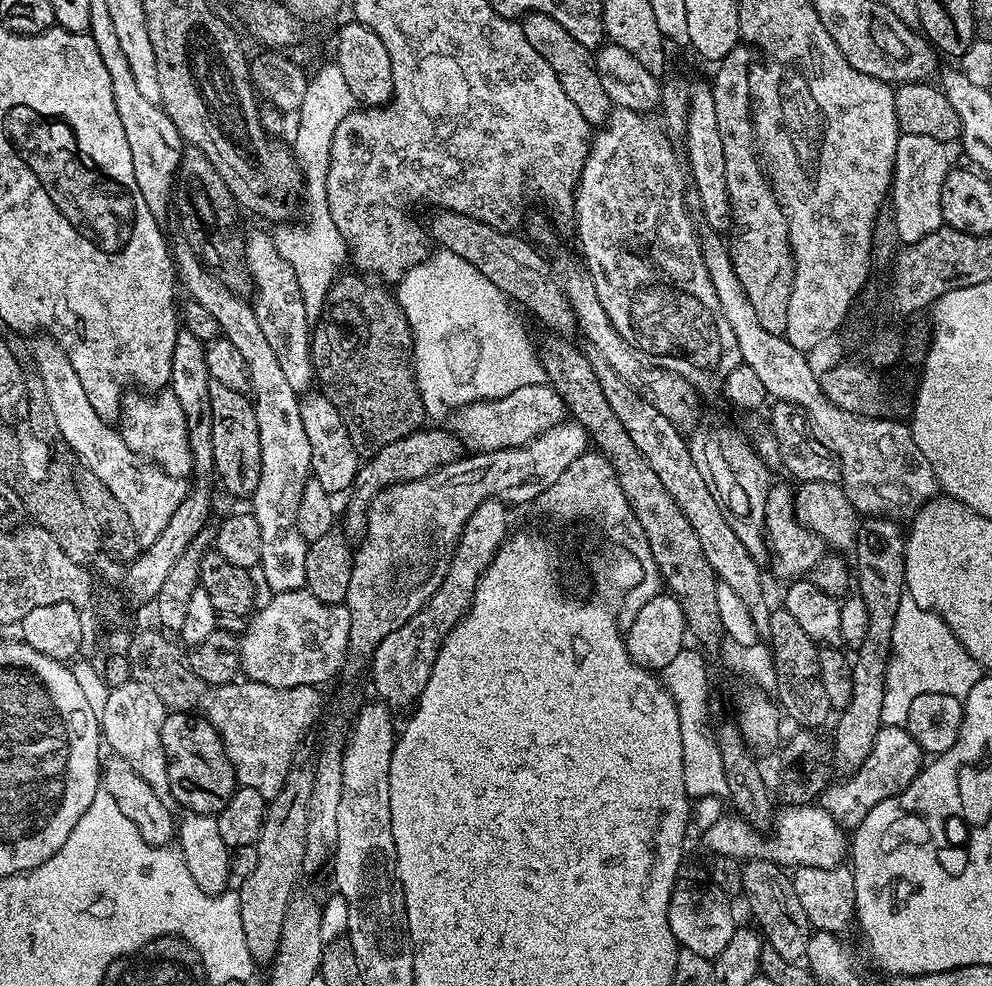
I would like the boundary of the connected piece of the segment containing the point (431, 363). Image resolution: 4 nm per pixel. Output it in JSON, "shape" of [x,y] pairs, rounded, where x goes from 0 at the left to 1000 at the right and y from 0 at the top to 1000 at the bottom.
{"shape":[[[449,254],[441,256],[441,260],[440,257],[432,259],[430,264],[414,272],[401,286],[404,304],[418,334],[423,389],[435,418],[451,423],[461,414],[483,406],[505,406],[510,400],[522,396],[522,391],[549,388],[548,373],[541,356],[524,335],[512,301],[506,298],[506,294],[502,294],[502,290],[498,290],[498,286],[494,286],[494,282],[470,266],[469,262]]]}

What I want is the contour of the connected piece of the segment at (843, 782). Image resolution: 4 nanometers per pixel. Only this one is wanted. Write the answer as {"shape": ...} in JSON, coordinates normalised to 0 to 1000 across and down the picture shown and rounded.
{"shape":[[[905,734],[889,736],[881,748],[881,759],[877,761],[869,777],[865,777],[865,781],[858,787],[836,795],[826,808],[826,818],[836,824],[848,840],[862,842],[869,830],[873,830],[873,826],[877,826],[877,822],[885,817],[885,813],[913,801],[913,797],[917,797],[917,793],[921,793],[921,789],[927,784],[932,771],[932,764],[925,757],[925,753],[921,753],[914,737]]]}

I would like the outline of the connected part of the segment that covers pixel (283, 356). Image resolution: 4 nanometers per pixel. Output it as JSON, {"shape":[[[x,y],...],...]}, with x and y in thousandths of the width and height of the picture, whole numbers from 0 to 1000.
{"shape":[[[250,235],[246,240],[246,261],[250,267],[250,279],[253,280],[258,296],[256,311],[260,331],[264,331],[264,339],[268,347],[272,347],[272,355],[280,363],[280,371],[284,371],[284,379],[288,379],[288,387],[299,400],[306,400],[317,389],[317,370],[315,367],[315,347],[313,344],[313,323],[308,318],[308,310],[304,306],[304,298],[300,294],[300,282],[292,270],[280,258],[273,238],[266,235]]]}

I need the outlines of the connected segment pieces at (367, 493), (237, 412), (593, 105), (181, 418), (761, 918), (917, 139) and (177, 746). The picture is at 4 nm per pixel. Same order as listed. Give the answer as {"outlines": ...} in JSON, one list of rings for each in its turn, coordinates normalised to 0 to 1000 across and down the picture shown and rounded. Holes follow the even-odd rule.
{"outlines":[[[[439,432],[428,438],[418,438],[409,444],[401,444],[401,448],[393,448],[385,456],[374,459],[369,469],[364,470],[363,478],[350,504],[351,516],[347,519],[345,539],[352,549],[359,550],[366,545],[367,535],[371,532],[371,515],[375,505],[387,495],[395,491],[407,491],[411,487],[424,487],[435,479],[443,479],[450,471],[456,470],[465,461],[466,454],[459,442]],[[355,503],[355,504],[354,504]]],[[[214,387],[211,398],[217,486],[222,486],[223,493],[232,502],[252,505],[260,497],[260,485],[264,481],[264,452],[260,444],[260,424],[255,407],[246,398],[236,396],[230,389]]],[[[534,12],[527,17],[526,27],[530,34],[530,43],[534,43],[534,47],[538,47],[538,51],[542,51],[546,59],[550,59],[550,63],[554,63],[554,71],[558,71],[563,83],[567,83],[567,91],[571,91],[575,103],[583,108],[587,120],[591,120],[595,128],[608,128],[619,106],[603,77],[598,50],[587,47],[587,43],[583,43],[583,39],[579,39],[579,34],[575,34],[575,30],[567,26],[567,22],[558,22],[554,14]]],[[[172,396],[137,401],[141,402],[126,401],[123,406],[123,441],[127,452],[131,452],[135,460],[153,467],[177,487],[190,487],[196,470],[189,443],[188,421],[183,418],[179,404]]],[[[758,870],[748,879],[748,899],[749,912],[754,912],[754,921],[773,960],[784,963],[789,974],[809,975],[817,956],[817,938],[804,907],[800,907],[797,887],[778,872]]],[[[913,134],[905,140],[899,169],[897,226],[908,248],[925,245],[933,241],[933,237],[942,237],[942,233],[946,233],[952,227],[950,185],[954,185],[954,176],[958,169],[956,153],[954,147],[942,140],[933,140],[933,136]]],[[[170,721],[163,732],[163,757],[167,765],[167,777],[171,789],[172,810],[178,811],[183,818],[190,819],[191,825],[200,828],[219,829],[222,823],[232,813],[232,809],[240,798],[238,793],[238,782],[226,763],[226,755],[218,742],[217,736],[210,733],[205,725],[195,724],[193,721],[174,722]]]]}

